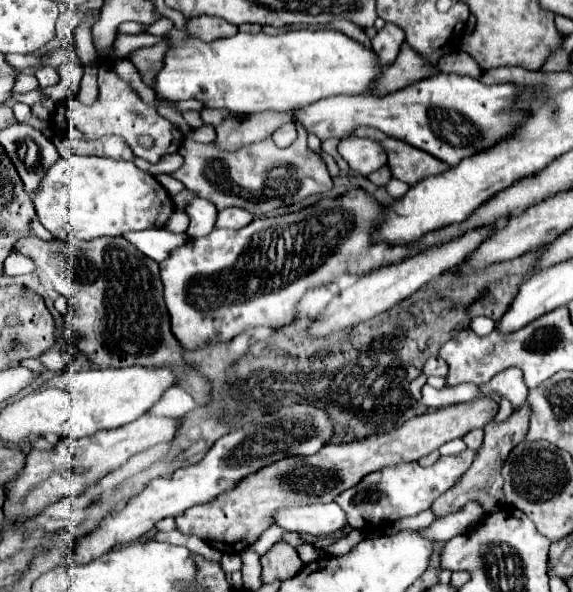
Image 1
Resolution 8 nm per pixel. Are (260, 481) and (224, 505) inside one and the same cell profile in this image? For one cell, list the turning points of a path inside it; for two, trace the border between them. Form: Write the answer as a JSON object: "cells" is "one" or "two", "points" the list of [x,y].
{"cells":"one","points":[[242,497]]}

